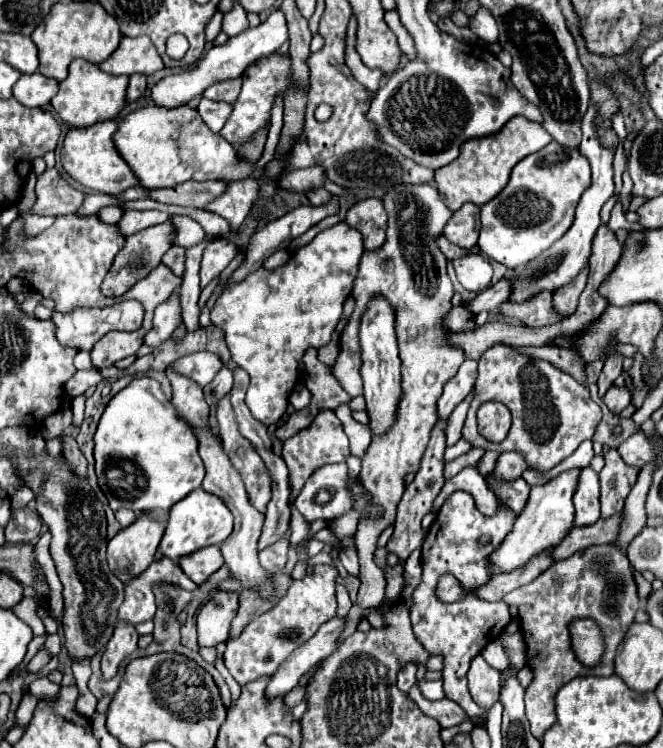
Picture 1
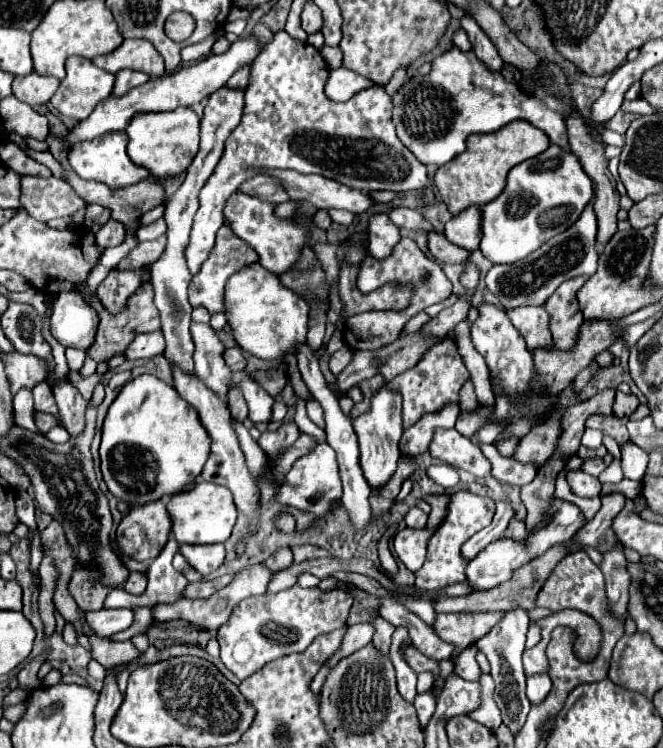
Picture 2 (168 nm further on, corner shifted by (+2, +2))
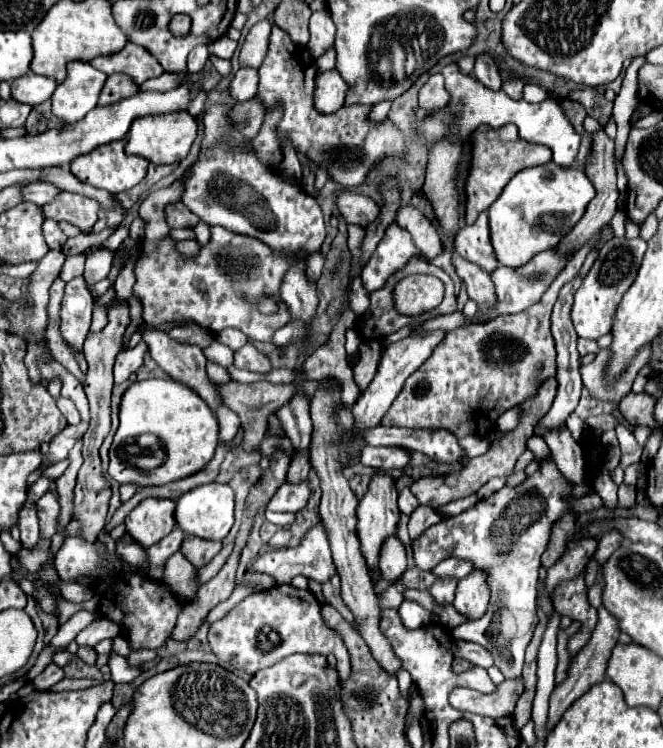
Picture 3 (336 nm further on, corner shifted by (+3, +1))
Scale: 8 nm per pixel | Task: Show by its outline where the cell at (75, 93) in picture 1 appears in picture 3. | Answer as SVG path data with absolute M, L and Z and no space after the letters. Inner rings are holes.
M71 61L67 65L67 79L51 95L53 113L65 121L81 121L99 99L107 75L91 67L91 63Z

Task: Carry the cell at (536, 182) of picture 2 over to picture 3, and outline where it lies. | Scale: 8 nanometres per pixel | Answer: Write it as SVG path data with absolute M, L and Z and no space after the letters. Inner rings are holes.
M555 161L519 171L489 207L491 245L499 265L521 267L535 253L557 245L583 217L595 189L589 177L577 167L559 167Z

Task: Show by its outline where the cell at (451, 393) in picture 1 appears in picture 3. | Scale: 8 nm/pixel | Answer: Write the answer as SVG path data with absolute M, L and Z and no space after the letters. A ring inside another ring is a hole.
M373 447L363 449L361 463L375 469L405 469L411 461L411 449L405 447Z

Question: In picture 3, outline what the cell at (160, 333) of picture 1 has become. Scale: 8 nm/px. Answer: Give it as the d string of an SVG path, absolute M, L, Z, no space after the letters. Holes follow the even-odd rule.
M141 341L139 345L135 345L133 349L123 349L117 359L115 359L115 367L113 367L113 373L115 373L115 383L123 383L129 379L131 373L135 373L141 365L143 365L143 357L147 353L147 345L145 341Z

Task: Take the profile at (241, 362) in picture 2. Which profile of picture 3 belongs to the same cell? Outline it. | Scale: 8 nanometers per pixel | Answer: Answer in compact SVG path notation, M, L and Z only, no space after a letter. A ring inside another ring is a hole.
M249 343L235 351L235 363L233 365L237 369L247 369L247 371L257 371L257 373L269 373L271 371L269 359Z

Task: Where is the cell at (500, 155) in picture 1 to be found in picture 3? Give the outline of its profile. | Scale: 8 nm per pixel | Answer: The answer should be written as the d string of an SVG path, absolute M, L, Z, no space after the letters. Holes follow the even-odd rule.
M505 125L501 129L481 127L471 133L471 165L465 179L465 223L473 225L477 215L491 207L493 201L501 195L503 187L511 181L515 173L525 167L543 165L551 159L551 149L541 143L531 143L519 137L515 125Z

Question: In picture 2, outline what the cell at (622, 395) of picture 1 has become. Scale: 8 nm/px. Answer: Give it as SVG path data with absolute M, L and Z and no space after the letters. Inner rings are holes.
M616 392L616 402L614 402L614 414L618 418L630 416L636 408L638 408L638 398L634 394L624 394L624 392Z

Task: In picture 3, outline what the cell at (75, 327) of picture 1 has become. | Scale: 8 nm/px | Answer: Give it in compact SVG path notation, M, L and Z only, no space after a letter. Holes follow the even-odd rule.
M83 277L69 281L61 301L61 335L78 351L82 351L83 341L91 325L91 311L93 299L85 289Z

